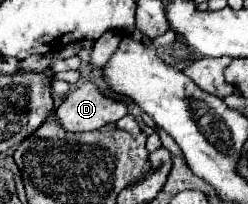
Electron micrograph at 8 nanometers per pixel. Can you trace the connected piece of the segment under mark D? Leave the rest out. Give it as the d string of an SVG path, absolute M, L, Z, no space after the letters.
M82 82L56 108L58 122L64 126L64 130L72 132L98 130L126 114L128 104L116 98L108 98L94 82Z

